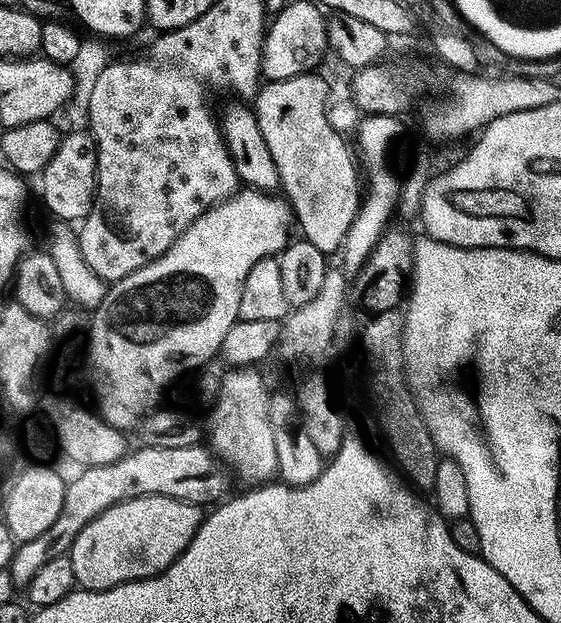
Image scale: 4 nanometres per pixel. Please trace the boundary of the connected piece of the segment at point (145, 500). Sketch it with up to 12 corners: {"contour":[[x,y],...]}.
{"contour":[[197,505],[110,506],[67,554],[101,592],[158,575],[186,550]]}

